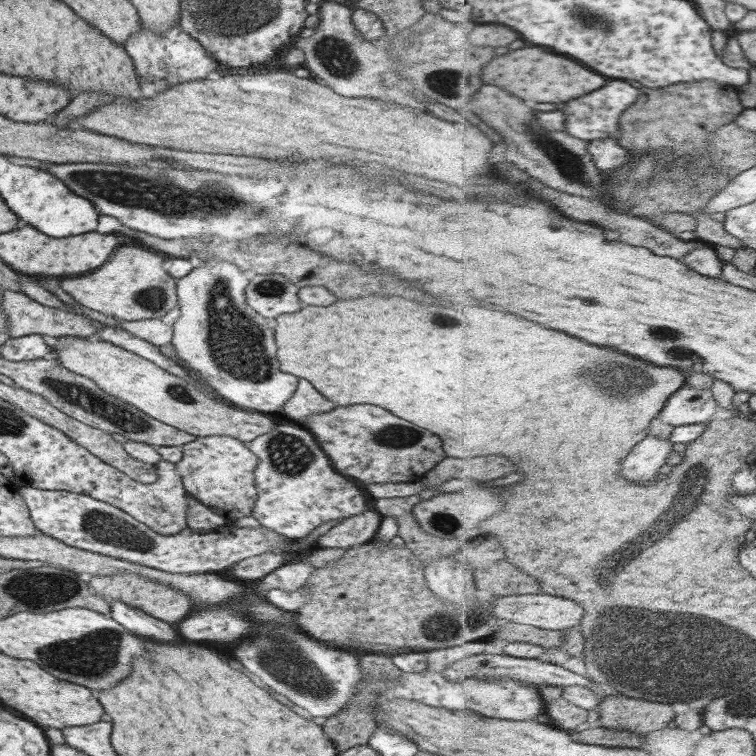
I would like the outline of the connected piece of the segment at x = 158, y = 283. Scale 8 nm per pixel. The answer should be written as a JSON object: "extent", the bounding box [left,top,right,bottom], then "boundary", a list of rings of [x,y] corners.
{"extent":[60,246,177,322],"boundary":[[[122,246],[96,272],[82,278],[62,280],[60,286],[79,304],[105,315],[126,322],[158,319],[177,305],[177,281],[162,269],[165,259],[136,246]]]}

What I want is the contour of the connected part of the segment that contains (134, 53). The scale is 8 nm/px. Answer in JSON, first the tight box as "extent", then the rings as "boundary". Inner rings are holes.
{"extent":[125,23,219,90],"boundary":[[[178,23],[163,32],[150,30],[142,24],[141,29],[125,42],[125,48],[132,58],[137,77],[158,84],[163,90],[184,82],[206,79],[219,63],[195,38],[182,30]]]}

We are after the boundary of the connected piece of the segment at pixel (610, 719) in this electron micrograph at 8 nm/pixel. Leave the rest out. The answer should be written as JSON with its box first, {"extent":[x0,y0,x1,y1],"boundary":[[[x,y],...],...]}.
{"extent":[600,694,676,736],"boundary":[[[622,694],[606,697],[600,708],[600,726],[632,730],[649,736],[668,728],[668,724],[676,718],[672,703],[636,699]]]}

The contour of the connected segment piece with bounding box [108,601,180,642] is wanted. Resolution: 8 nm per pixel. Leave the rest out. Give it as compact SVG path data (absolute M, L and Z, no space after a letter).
M109 601L111 603L111 612L108 616L117 620L130 632L142 634L150 640L158 642L176 642L180 640L179 632L175 625L161 621L143 610L132 608L120 601Z

